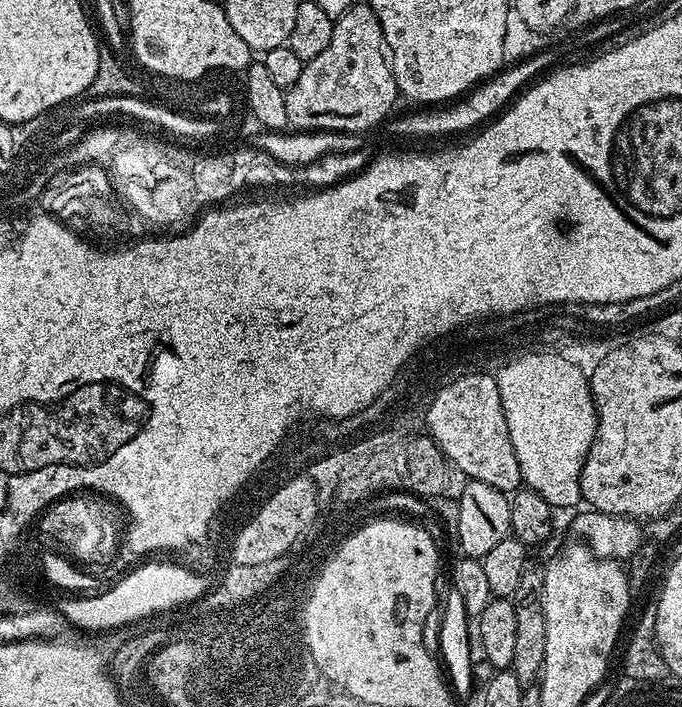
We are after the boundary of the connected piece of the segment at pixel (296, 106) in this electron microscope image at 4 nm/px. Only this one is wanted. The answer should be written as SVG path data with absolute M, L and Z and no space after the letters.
M353 2L350 10L335 17L330 46L305 63L298 82L286 89L284 97L289 125L306 132L362 134L391 115L390 110L400 98L399 88L384 47L378 14L367 2Z

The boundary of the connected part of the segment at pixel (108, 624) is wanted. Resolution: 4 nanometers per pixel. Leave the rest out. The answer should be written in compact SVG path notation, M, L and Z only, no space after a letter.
M149 566L142 567L135 575L123 580L120 588L100 597L100 600L70 600L64 603L60 612L71 627L82 630L114 630L160 612L180 606L193 605L202 598L212 586L209 577L201 577L178 568Z

